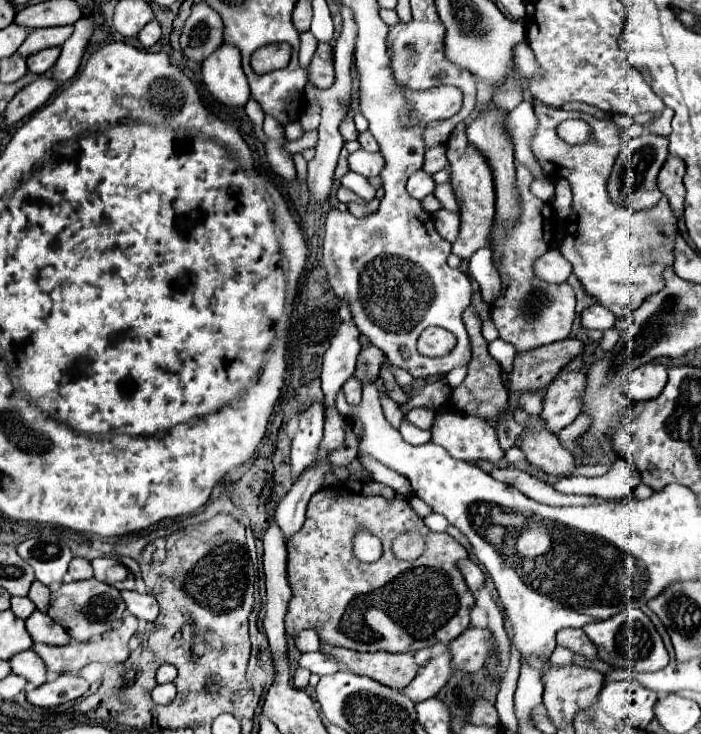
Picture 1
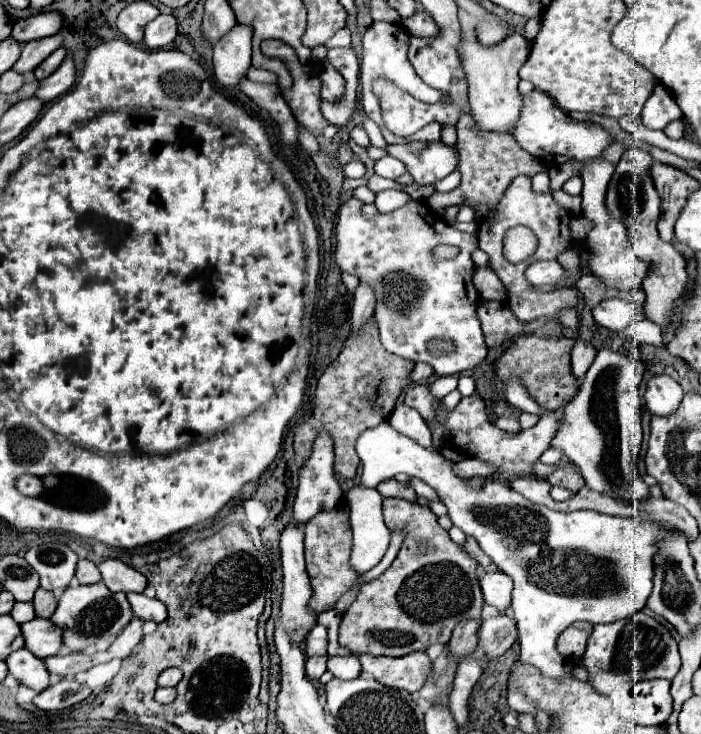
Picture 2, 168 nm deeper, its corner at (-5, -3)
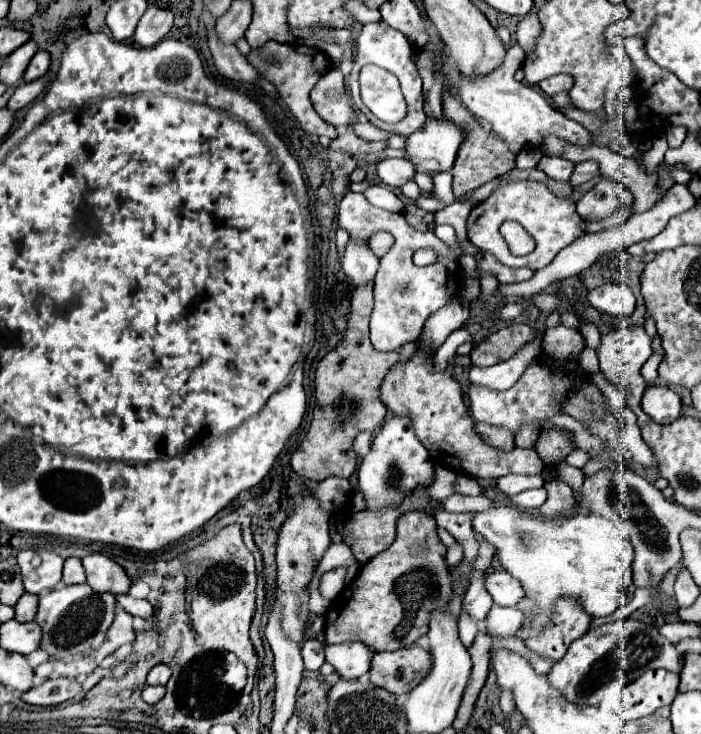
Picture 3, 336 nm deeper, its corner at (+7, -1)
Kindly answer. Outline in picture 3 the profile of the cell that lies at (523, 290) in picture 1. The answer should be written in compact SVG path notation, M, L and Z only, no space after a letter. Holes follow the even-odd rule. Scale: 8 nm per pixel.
M530 179L528 181L506 181L506 183L498 185L484 203L480 203L472 209L472 213L468 217L468 239L478 249L494 255L502 265L512 266L512 268L527 267L537 271L550 264L556 257L556 253L562 247L566 247L568 243L572 243L572 239L576 239L576 235L584 233L580 229L580 225L582 225L582 219L576 215L574 201L552 195L544 183L530 181ZM508 219L520 223L534 239L536 247L530 255L514 257L514 255L510 255L508 247L502 245L498 227L500 227L500 223L504 223Z

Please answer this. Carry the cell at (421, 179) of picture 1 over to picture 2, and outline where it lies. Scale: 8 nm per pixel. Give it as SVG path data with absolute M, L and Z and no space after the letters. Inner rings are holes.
M442 141L388 145L388 153L404 161L418 185L434 185L458 167L456 147L444 145Z

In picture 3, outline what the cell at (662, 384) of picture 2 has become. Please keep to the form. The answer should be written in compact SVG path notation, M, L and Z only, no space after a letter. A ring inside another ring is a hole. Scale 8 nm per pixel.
M652 385L646 387L642 395L642 409L656 423L670 423L672 419L680 417L682 401L680 395L674 393L670 387Z

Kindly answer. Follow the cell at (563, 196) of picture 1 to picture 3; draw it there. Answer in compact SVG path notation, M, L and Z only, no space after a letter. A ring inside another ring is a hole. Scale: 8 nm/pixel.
M544 155L540 159L540 163L536 165L540 171L544 171L548 177L552 179L562 179L562 181L568 181L572 171L574 171L574 163L568 161L568 159L562 159L562 157L556 157L556 155Z

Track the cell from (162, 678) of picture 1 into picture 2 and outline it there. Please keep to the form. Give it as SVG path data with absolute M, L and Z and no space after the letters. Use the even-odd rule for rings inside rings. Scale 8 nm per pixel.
M166 669L160 673L158 677L158 685L160 687L176 687L182 679L182 671L180 669Z

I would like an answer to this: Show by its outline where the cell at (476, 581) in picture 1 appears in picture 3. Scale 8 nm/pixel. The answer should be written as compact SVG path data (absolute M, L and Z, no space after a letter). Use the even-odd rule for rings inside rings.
M488 571L484 577L484 587L492 595L492 601L502 607L514 607L524 597L520 583L506 571Z

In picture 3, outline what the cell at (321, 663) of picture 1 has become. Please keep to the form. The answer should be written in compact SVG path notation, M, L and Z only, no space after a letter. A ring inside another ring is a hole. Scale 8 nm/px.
M362 643L326 645L326 663L330 663L342 679L362 677L368 671L368 659L372 659L372 655L374 651L368 651Z

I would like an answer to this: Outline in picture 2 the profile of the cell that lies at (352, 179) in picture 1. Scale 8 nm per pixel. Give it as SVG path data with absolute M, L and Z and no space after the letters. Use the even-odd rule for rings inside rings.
M372 175L370 181L368 181L368 187L378 193L378 191L384 191L384 189L404 189L404 185L396 183L396 181L390 181L390 179L384 179L380 175Z

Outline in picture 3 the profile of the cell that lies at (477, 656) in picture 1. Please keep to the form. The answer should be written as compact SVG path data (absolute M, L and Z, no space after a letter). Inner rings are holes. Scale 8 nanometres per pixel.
M492 607L486 617L486 633L490 637L512 637L520 623L524 621L524 613L516 607Z

